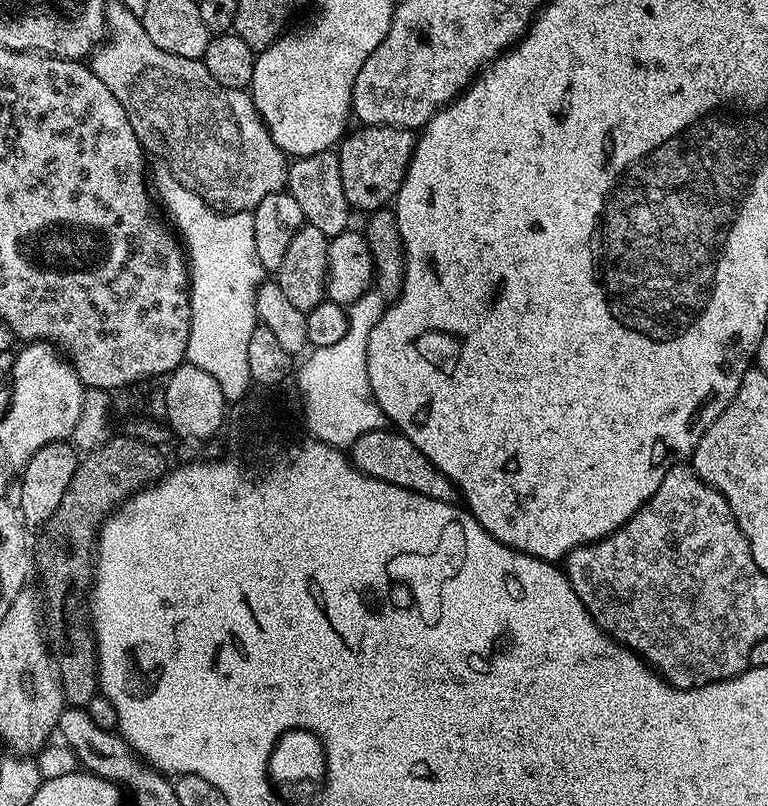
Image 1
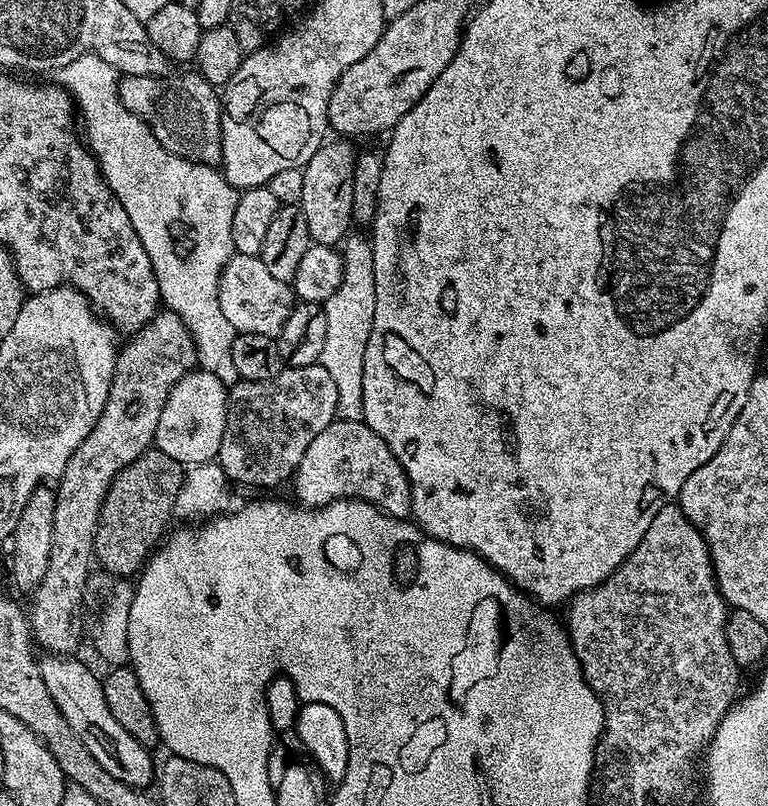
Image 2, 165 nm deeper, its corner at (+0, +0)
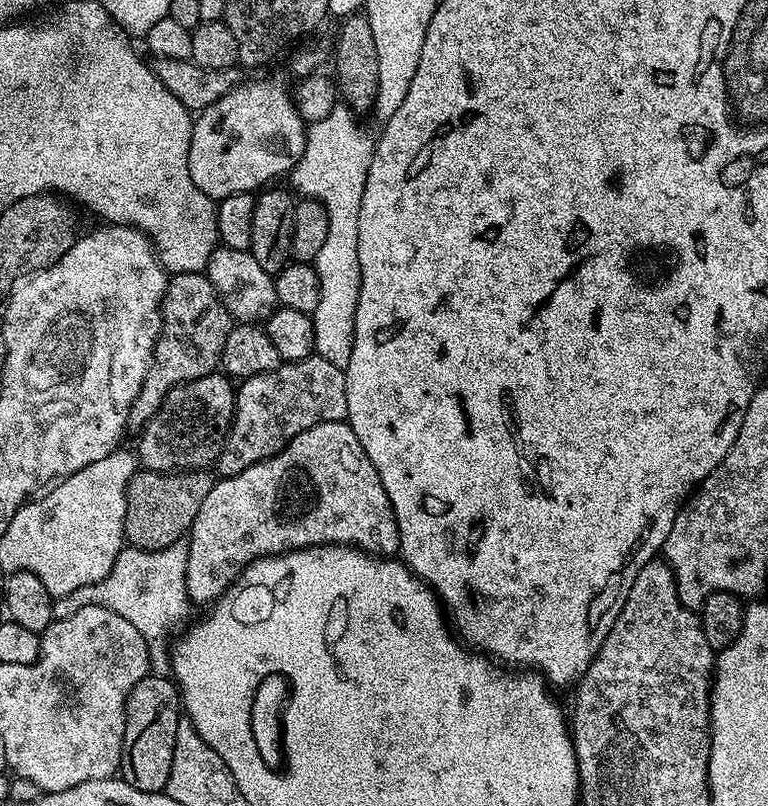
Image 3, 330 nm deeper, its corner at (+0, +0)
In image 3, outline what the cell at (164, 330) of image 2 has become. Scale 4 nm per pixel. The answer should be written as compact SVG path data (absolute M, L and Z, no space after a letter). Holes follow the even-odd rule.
M177 272L169 279L164 291L164 304L160 308L160 336L156 339L152 365L142 382L142 390L138 392L138 398L134 400L134 406L128 415L129 429L139 430L147 424L150 418L154 418L166 394L170 394L174 386L208 376L220 368L222 346L226 346L226 334L230 334L233 323L232 315L226 310L226 306L220 300L220 295L214 290L214 286L204 272L191 272L190 274Z

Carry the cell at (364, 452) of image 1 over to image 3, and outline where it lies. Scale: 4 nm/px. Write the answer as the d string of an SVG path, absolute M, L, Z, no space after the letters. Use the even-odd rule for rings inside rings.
M343 420L310 426L310 430L302 430L278 454L242 470L242 474L225 476L213 483L186 537L185 588L189 601L196 606L211 606L250 562L319 544L347 544L381 558L395 557L400 551L398 522L386 486L378 478L374 462L366 458L362 442L358 442L352 427Z

